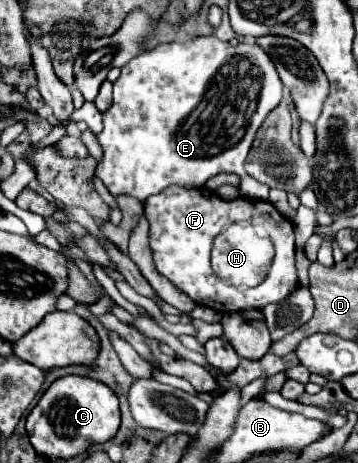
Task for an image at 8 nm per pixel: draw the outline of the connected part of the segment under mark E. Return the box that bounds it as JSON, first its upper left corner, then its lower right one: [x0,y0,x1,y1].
[95,37,283,201]

